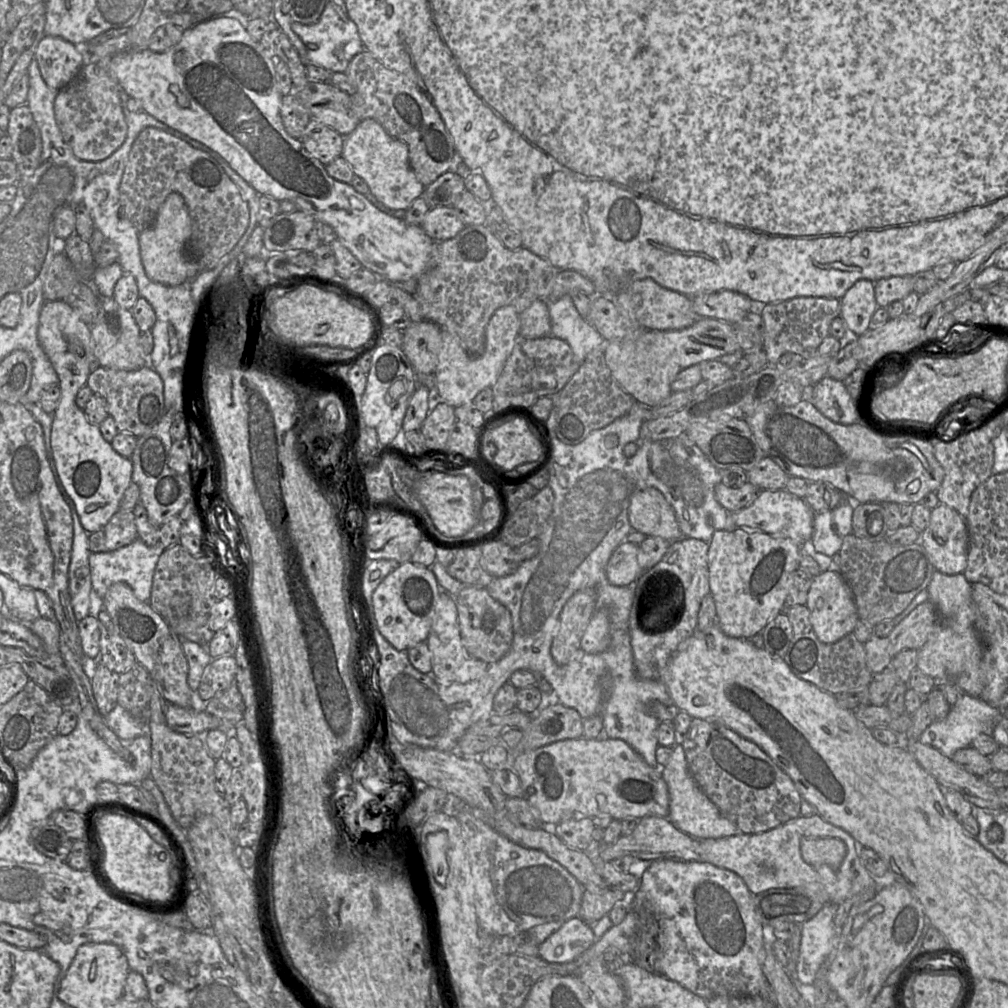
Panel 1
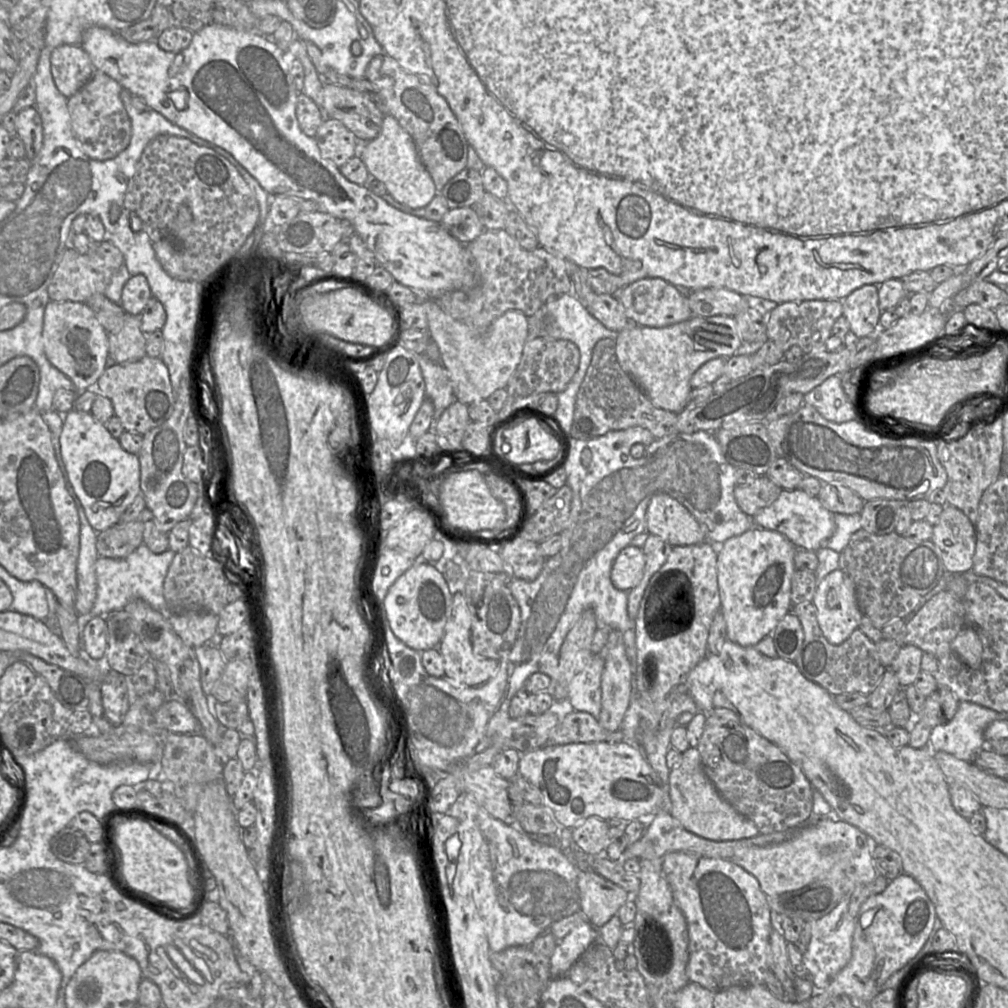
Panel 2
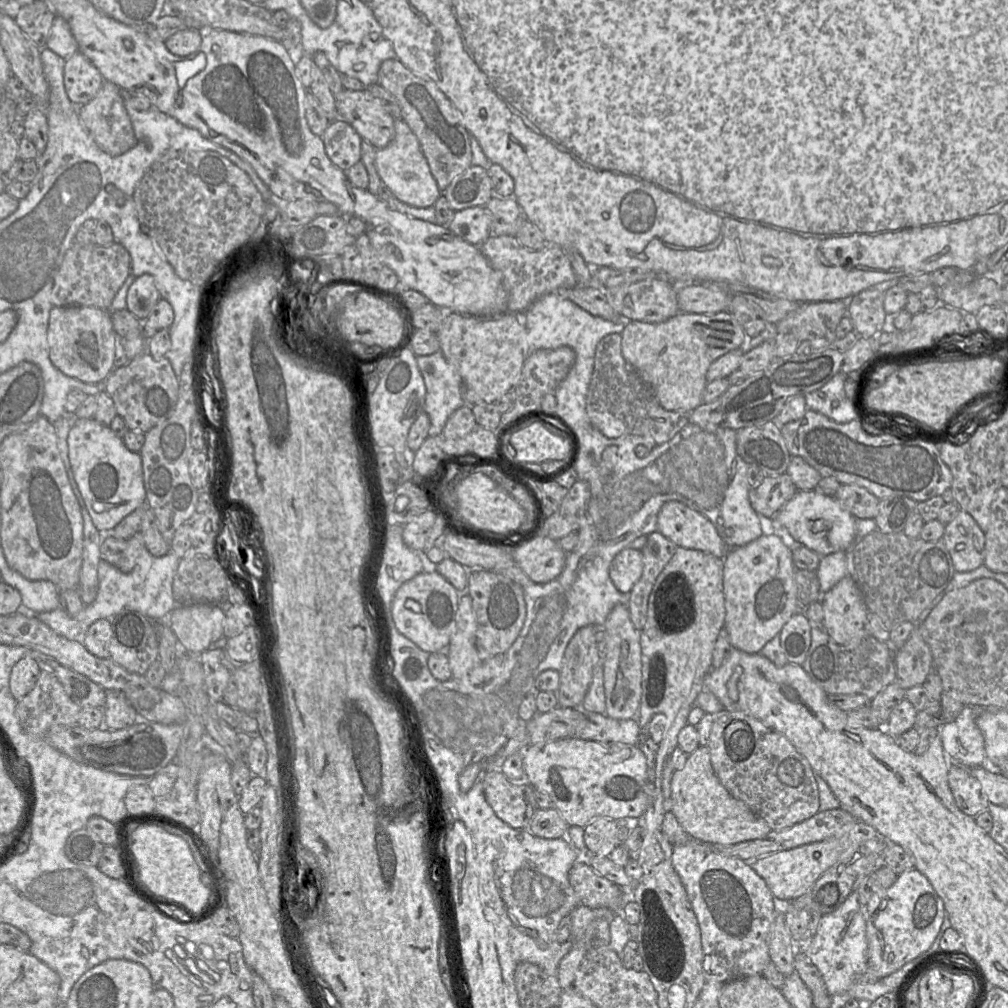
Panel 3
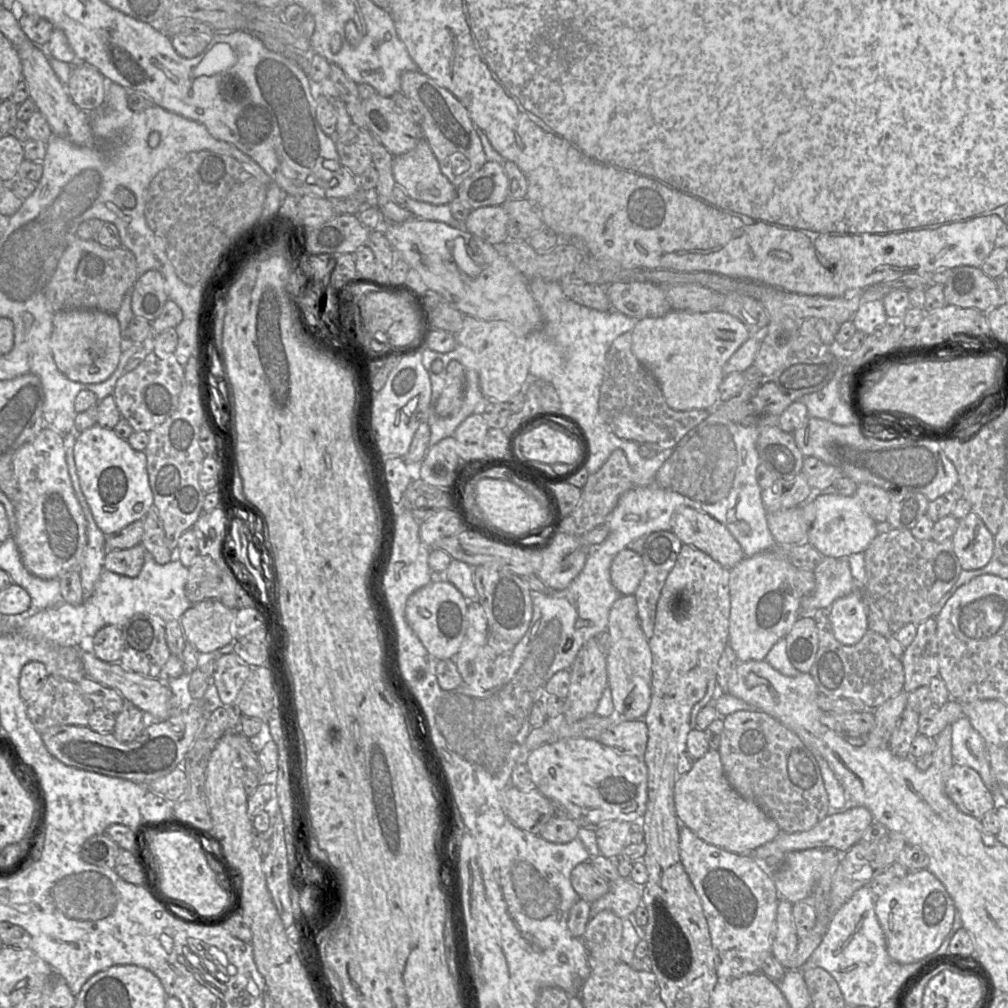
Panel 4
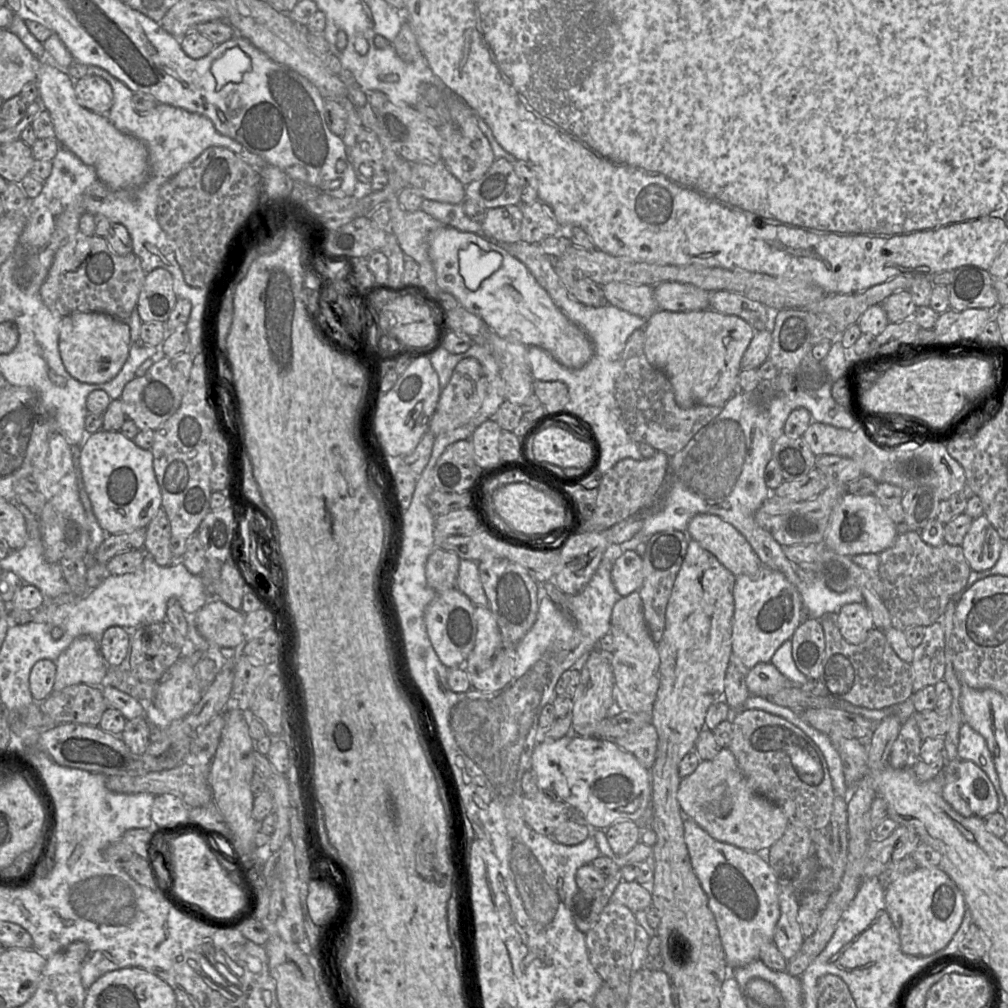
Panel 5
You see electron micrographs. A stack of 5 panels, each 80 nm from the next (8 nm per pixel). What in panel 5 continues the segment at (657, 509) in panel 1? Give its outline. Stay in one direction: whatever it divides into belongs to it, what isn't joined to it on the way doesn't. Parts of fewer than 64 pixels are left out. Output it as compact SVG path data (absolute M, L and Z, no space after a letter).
M695 515L686 533L735 576L754 575L763 566L746 538L716 515Z

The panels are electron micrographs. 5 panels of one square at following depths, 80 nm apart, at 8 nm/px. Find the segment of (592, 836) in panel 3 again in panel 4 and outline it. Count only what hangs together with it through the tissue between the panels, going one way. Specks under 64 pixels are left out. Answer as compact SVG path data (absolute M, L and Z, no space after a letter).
M611 820L599 824L595 829L600 855L610 858L619 855L629 844L631 828L629 822Z

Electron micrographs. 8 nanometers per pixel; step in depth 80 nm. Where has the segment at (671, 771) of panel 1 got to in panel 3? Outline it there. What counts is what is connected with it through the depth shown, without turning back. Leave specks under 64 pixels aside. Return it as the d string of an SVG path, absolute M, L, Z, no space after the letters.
M699 746L688 755L684 767L673 772L670 785L672 813L682 828L698 841L710 845L732 845L762 839L772 831L763 818L734 798L720 783L706 746Z

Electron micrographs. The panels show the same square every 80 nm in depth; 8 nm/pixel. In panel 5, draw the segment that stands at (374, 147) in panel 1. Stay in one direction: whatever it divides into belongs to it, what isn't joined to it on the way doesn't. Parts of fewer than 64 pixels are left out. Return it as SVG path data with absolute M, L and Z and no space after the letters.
M414 163L409 186L416 189L426 200L450 204L462 204L465 199L465 185L444 165Z

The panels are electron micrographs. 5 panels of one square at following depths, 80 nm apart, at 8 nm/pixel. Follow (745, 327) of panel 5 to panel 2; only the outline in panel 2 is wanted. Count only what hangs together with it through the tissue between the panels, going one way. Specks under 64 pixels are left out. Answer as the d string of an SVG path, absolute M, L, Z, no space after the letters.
M697 316L665 327L632 324L619 332L616 338L616 357L621 368L637 383L657 407L681 412L688 404L690 379L707 361L729 358L741 345L733 316Z

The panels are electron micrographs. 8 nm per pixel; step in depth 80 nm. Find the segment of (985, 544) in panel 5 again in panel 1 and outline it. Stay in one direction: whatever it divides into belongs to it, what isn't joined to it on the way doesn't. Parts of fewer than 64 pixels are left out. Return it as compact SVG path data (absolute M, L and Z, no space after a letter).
M941 503L934 507L918 542L927 551L936 571L953 575L965 570L968 528L965 518L953 508Z

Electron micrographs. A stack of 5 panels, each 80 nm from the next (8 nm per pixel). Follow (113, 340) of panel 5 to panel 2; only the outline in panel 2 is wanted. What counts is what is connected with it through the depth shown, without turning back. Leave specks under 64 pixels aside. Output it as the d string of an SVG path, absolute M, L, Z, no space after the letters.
M49 301L44 311L42 342L49 362L71 379L77 393L94 388L110 363L108 333L86 303Z

